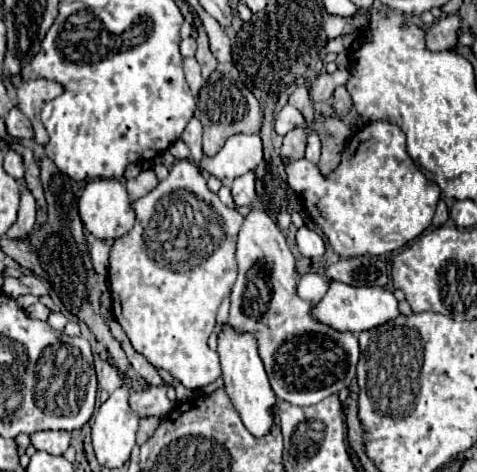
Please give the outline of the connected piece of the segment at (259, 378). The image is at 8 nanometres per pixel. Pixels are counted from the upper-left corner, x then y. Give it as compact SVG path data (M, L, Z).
M222 324L218 330L218 354L222 364L222 378L226 384L226 392L232 398L232 404L242 416L244 426L256 434L264 436L272 424L274 424L274 408L276 408L276 396L270 388L268 376L264 372L264 364L258 354L258 342L250 332L234 330L230 324Z

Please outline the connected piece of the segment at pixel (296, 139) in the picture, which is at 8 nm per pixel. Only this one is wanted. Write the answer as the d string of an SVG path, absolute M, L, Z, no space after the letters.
M298 128L298 130L292 130L290 134L284 136L284 144L280 148L280 154L286 162L288 162L288 158L302 158L304 146L306 146L306 134L304 134L304 128Z

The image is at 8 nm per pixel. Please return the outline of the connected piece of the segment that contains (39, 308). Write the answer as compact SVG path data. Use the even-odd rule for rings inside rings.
M37 302L26 309L28 315L32 318L46 321L50 311L49 309L40 302Z

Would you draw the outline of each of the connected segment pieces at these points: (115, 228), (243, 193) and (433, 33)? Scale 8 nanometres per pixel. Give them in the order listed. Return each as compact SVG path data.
M100 178L88 182L78 200L78 212L86 230L90 230L100 240L120 238L120 234L126 234L132 228L132 222L136 220L136 214L132 214L132 206L126 194L126 186L114 178Z
M248 172L240 178L236 178L230 186L232 190L232 198L238 206L248 206L252 204L252 200L256 198L256 192L254 192L254 172Z
M444 16L432 26L424 28L426 34L426 48L432 52L438 50L450 50L458 42L458 28L460 28L460 18L458 16Z

